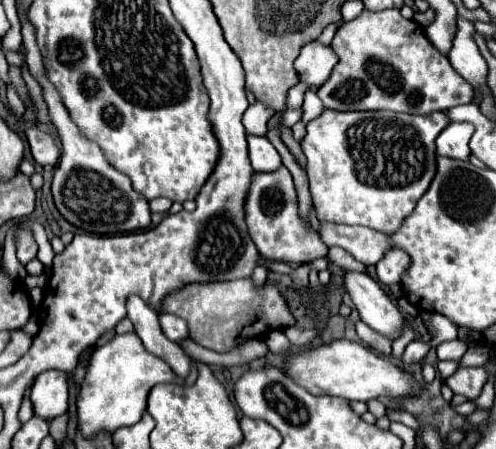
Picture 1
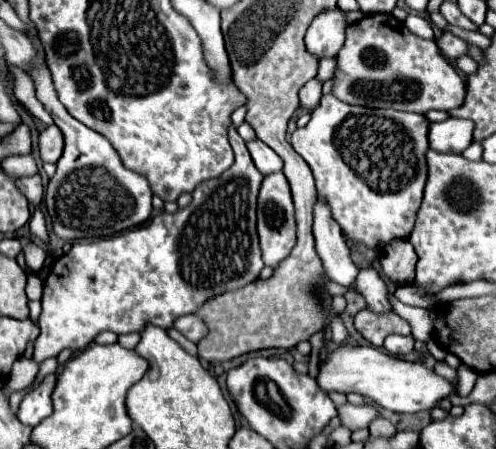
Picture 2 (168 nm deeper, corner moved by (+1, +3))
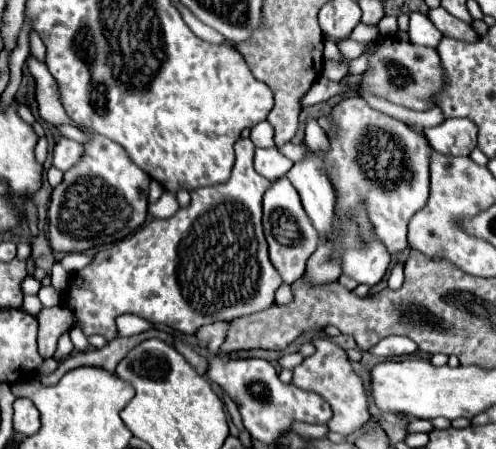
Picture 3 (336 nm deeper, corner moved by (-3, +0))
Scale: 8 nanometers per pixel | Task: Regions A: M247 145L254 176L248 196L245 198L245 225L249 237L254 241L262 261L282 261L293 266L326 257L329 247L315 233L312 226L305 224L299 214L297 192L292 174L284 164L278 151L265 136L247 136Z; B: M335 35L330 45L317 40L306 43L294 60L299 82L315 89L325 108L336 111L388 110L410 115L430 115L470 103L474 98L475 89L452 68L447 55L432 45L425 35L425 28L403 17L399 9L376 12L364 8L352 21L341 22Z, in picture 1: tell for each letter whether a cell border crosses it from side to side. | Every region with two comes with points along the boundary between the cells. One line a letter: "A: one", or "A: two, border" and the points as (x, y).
A: two, border (283, 164), (271, 172), (255, 172)
B: two, border (330, 45), (338, 59), (328, 77), (317, 90)

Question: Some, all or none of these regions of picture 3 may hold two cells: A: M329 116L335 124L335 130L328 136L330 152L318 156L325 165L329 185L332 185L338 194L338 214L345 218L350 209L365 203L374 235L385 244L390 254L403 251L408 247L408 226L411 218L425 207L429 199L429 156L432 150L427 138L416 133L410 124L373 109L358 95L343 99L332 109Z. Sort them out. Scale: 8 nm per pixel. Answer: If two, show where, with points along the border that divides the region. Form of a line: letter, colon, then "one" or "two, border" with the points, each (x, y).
A: one

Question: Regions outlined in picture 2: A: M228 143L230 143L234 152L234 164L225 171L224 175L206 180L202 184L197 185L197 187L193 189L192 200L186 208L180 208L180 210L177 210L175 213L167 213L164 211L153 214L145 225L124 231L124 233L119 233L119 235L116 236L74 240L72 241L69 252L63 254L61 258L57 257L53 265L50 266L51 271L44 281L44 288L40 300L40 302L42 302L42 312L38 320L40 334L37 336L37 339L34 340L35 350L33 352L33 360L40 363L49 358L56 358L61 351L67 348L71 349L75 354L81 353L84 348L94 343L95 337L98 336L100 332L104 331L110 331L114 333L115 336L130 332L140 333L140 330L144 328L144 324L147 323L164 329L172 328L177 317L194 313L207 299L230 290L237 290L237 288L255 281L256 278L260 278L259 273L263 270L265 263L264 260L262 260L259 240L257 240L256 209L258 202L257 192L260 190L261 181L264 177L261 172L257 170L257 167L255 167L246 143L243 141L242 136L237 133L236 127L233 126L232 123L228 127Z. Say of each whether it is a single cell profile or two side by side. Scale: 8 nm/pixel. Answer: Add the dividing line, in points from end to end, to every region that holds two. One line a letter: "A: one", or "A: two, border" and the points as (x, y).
A: one

